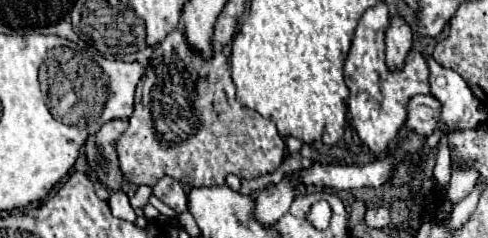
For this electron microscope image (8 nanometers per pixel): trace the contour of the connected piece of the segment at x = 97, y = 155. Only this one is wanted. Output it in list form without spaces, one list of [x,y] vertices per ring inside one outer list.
[[[110,120],[102,126],[102,130],[86,140],[86,158],[88,168],[98,176],[98,180],[108,190],[120,190],[124,184],[122,172],[118,168],[116,156],[116,140],[128,128],[128,120]]]

